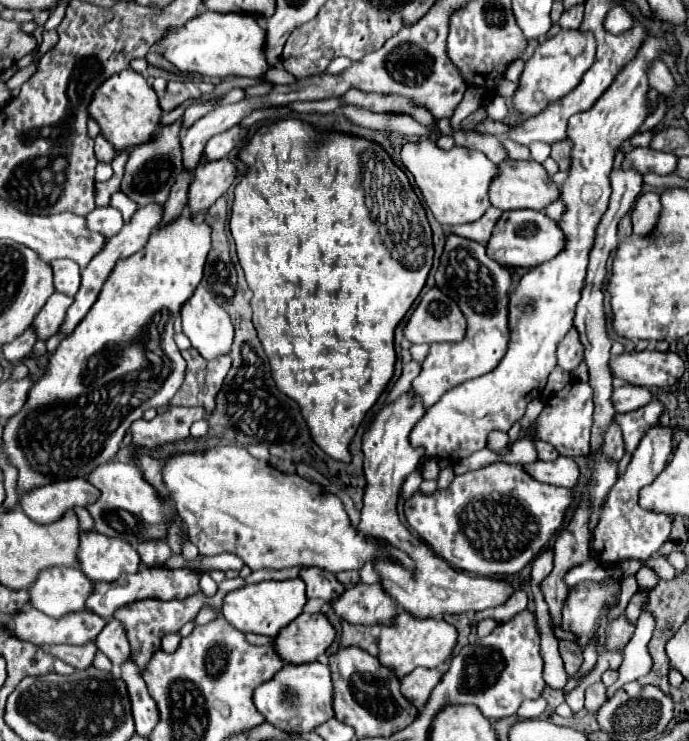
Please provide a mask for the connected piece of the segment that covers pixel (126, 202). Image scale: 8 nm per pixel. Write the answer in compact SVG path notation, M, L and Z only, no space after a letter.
M118 191L118 193L114 193L114 195L110 197L110 205L112 205L112 207L116 207L116 209L122 213L122 217L124 217L124 221L126 221L126 223L130 221L132 213L138 209L138 205L136 205L134 201L130 201L130 199L128 199L128 195L124 195L122 191Z

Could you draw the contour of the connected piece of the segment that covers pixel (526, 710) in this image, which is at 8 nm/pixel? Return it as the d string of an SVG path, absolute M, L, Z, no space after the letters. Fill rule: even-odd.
M540 697L540 699L532 699L532 701L524 701L518 709L518 715L522 719L534 719L534 717L540 717L544 711L546 711L546 699Z

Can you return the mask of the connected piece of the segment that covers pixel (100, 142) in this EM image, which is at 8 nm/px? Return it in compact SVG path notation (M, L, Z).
M96 137L96 147L94 147L94 151L96 151L96 159L98 161L102 161L102 163L112 163L114 161L114 155L116 155L116 151L112 149L112 145L108 143L108 141L104 141L104 137Z

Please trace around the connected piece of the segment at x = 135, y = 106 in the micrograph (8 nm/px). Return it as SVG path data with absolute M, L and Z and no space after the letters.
M124 69L106 79L94 91L88 113L100 125L100 135L104 135L116 151L124 151L128 147L136 147L148 141L148 137L158 129L162 109L158 105L158 95L146 83L146 79L132 69Z

